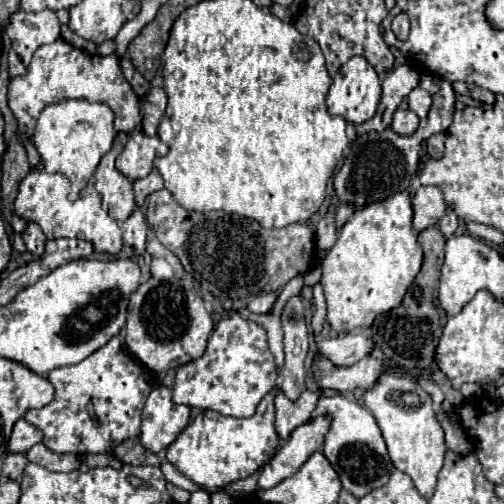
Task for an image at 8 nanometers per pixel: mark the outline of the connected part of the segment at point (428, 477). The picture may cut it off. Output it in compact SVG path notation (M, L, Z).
M383 372L363 394L365 408L375 416L385 438L391 462L397 470L411 476L415 488L423 496L431 496L437 486L437 474L443 464L447 446L443 444L443 428L435 418L431 396L413 380Z

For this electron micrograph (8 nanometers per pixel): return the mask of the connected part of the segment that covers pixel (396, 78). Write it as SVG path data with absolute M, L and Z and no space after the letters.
M407 64L395 66L383 80L383 94L381 94L381 102L379 108L375 112L375 116L363 124L357 124L357 136L369 134L369 132L383 132L391 120L393 120L393 112L397 110L397 106L401 104L401 100L419 84L419 72Z

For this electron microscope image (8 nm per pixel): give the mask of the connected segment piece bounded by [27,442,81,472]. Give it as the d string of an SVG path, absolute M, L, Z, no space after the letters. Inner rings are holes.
M43 442L29 448L27 458L29 458L29 462L39 464L51 472L71 472L71 470L79 468L79 464L81 464L77 454L57 454L53 450L49 450Z

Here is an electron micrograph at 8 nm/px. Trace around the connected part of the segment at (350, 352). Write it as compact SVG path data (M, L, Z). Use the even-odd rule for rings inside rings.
M339 334L335 338L323 338L317 342L317 348L321 356L331 360L337 368L353 366L361 358L369 354L373 348L373 340L367 336L355 336L355 334Z

